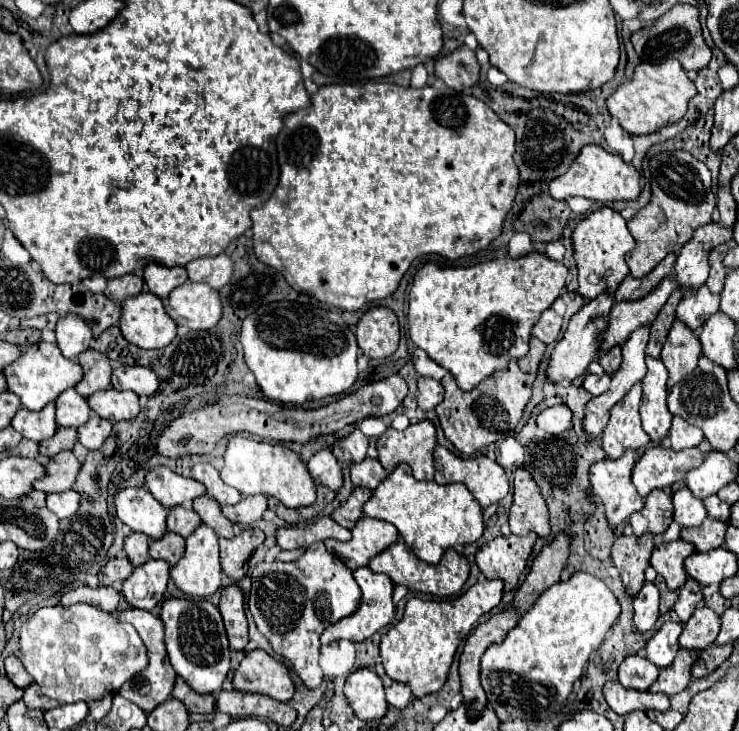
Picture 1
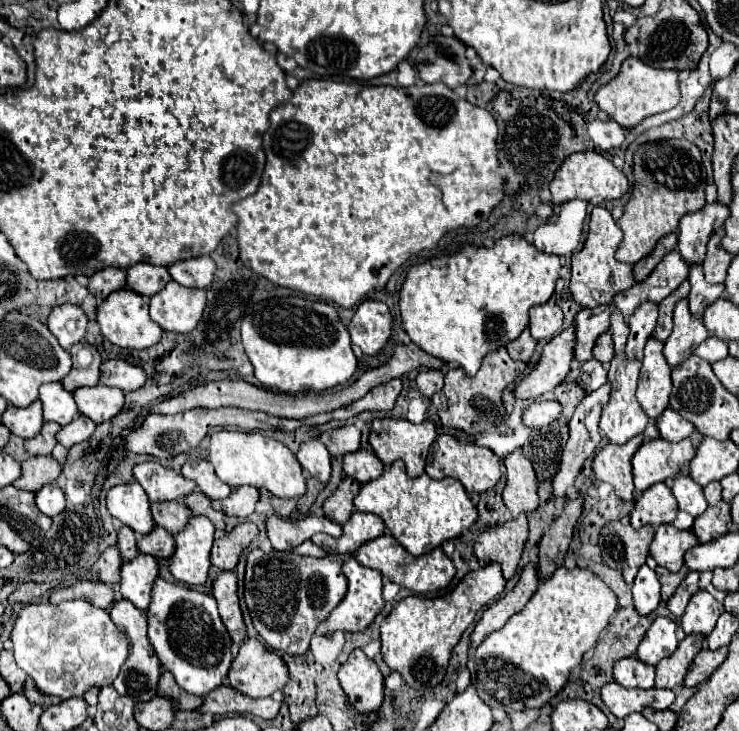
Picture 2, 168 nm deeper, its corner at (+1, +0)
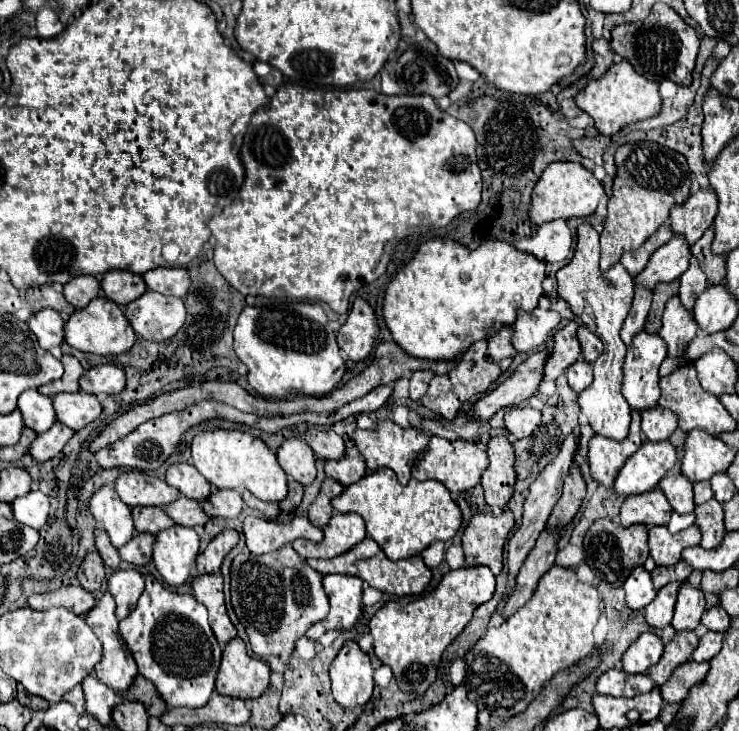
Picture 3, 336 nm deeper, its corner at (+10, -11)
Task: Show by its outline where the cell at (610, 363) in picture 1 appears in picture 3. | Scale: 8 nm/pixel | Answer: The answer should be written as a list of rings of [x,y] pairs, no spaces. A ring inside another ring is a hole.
[[[583,325],[577,331],[579,341],[581,341],[581,349],[583,349],[583,359],[587,363],[593,363],[601,353],[603,353],[603,343],[599,337],[595,337],[591,331],[587,331]]]

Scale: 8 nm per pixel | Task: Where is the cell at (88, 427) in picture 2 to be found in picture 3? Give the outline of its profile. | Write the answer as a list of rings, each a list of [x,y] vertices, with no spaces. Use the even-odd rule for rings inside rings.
[[[55,423],[47,433],[41,433],[33,441],[33,447],[29,449],[31,457],[35,461],[39,461],[39,463],[53,459],[65,447],[65,443],[73,437],[73,433],[75,431],[69,429],[69,427],[65,427],[63,423]]]

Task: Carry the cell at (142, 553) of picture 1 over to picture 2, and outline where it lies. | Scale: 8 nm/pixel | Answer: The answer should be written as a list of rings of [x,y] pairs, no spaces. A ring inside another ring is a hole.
[[[122,526],[118,530],[118,550],[122,560],[132,560],[138,556],[138,546],[136,546],[136,536],[128,526]]]

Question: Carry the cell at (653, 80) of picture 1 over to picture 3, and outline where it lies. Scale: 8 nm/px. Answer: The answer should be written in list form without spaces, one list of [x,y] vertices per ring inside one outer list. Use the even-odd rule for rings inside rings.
[[[625,59],[621,63],[615,63],[607,69],[607,73],[601,79],[589,81],[585,89],[581,89],[575,97],[577,107],[593,117],[595,127],[601,135],[615,135],[625,125],[651,119],[661,111],[661,97],[659,97],[659,85],[655,81],[645,79],[639,75]]]

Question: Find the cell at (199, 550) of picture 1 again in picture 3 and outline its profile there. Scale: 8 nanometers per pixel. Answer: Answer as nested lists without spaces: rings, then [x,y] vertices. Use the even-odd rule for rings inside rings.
[[[173,525],[157,535],[153,547],[153,563],[167,585],[179,587],[191,577],[197,553],[199,535],[195,529]]]

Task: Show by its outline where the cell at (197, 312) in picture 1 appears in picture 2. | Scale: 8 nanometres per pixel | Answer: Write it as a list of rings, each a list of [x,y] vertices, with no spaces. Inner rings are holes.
[[[176,282],[154,294],[148,302],[150,318],[160,324],[162,330],[186,334],[196,328],[206,308],[206,292],[200,288],[186,288]]]

